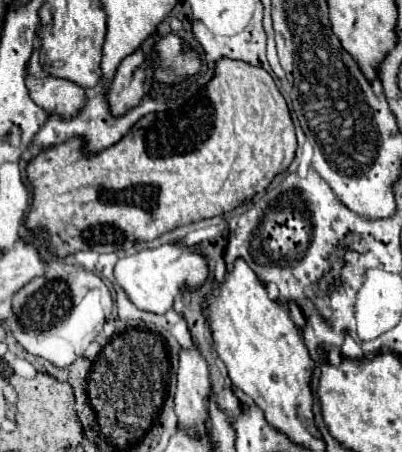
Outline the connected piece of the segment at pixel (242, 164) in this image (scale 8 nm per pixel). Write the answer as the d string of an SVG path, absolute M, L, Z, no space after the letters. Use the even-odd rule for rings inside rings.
M223 57L215 63L215 77L201 89L199 99L187 103L183 109L165 111L165 113L151 113L151 115L141 117L121 141L117 141L115 145L111 145L111 147L107 147L99 153L89 155L87 149L85 149L83 137L71 137L69 141L65 141L61 145L55 145L55 147L47 149L45 153L37 155L35 159L31 159L31 163L27 165L27 175L29 175L29 181L33 185L33 207L27 215L27 227L47 229L49 237L45 239L45 245L51 247L51 251L57 251L57 255L69 255L69 253L75 253L79 249L93 249L97 253L131 249L137 241L153 241L155 237L159 237L159 235L163 235L163 233L167 233L175 227L189 225L193 221L201 221L201 219L207 219L207 217L223 215L223 213L229 213L229 211L249 203L257 193L263 193L269 187L269 183L273 181L275 175L283 173L291 165L291 161L295 157L295 149L297 149L295 127L293 127L293 121L289 117L287 103L285 103L283 95L279 93L273 77L263 67L255 67L247 61L233 61L233 59ZM69 223L73 223L79 231L73 237L67 235L67 231L65 231L65 227Z

